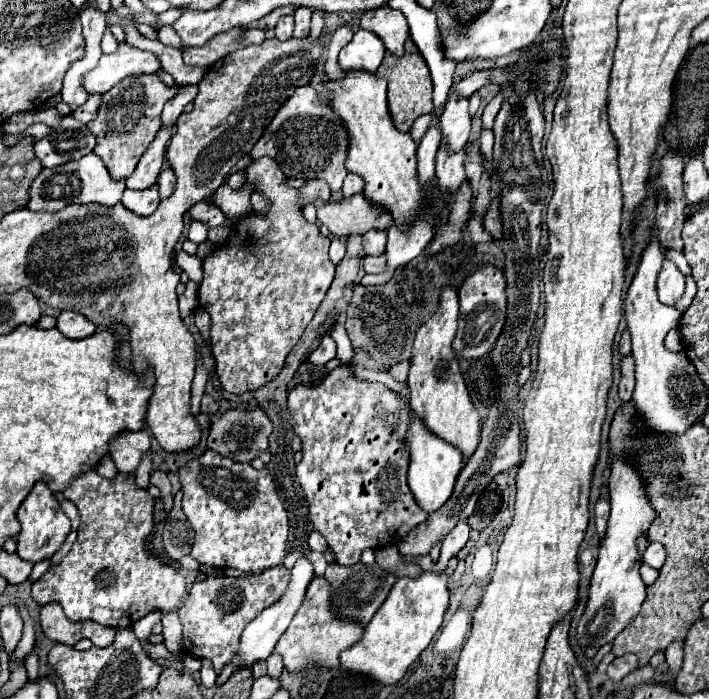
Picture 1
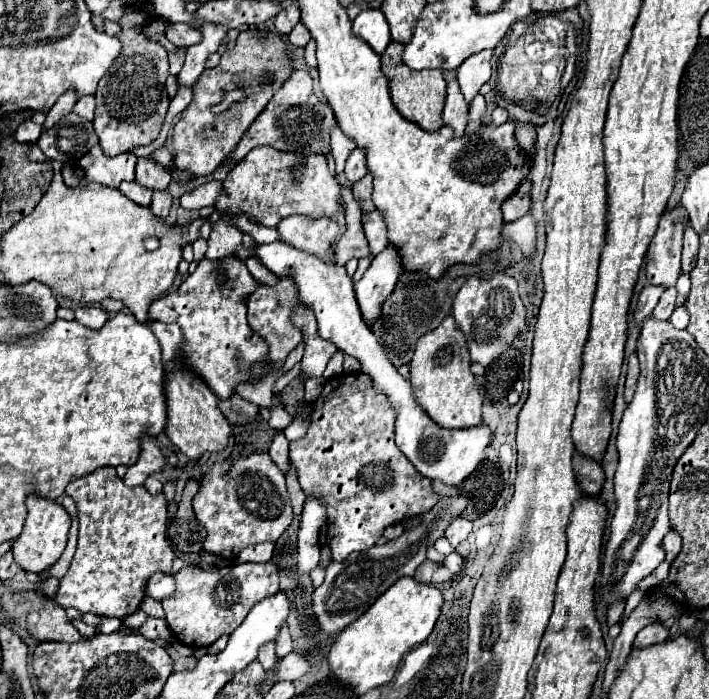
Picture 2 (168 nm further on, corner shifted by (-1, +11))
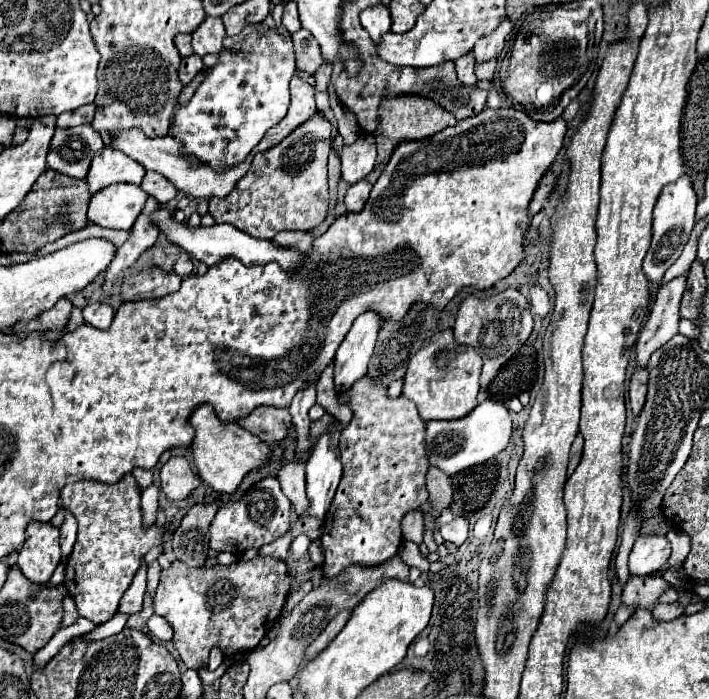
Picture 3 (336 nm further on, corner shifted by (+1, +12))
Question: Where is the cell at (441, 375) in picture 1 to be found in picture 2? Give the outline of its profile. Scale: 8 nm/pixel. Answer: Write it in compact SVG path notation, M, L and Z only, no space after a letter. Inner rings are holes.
M446 315L434 331L424 333L418 339L416 349L414 349L414 357L410 361L410 383L414 387L418 403L424 407L426 413L430 413L430 417L440 427L448 427L448 429L460 429L462 427L464 429L464 427L474 427L474 425L482 423L484 398L481 393L478 393L476 378L470 369L470 357L468 357L468 349L464 345L464 335L458 331L456 321L454 321L452 315Z

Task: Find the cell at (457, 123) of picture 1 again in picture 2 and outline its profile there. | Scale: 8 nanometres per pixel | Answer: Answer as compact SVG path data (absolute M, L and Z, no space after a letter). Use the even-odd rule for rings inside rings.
M492 51L476 53L476 55L468 57L468 61L464 61L456 69L456 79L458 79L460 91L462 91L462 95L464 95L468 105L472 103L472 99L480 91L482 83L486 83L490 79L490 73L492 73L490 57L492 57Z

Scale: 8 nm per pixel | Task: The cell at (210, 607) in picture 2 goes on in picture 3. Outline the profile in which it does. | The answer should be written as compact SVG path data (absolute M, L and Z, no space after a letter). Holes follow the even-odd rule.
M258 556L248 562L238 560L230 566L216 564L212 568L188 568L176 560L160 574L154 612L172 626L172 644L180 660L188 668L200 670L208 666L208 654L214 646L218 646L224 656L236 656L256 648L280 618L288 590L284 560L270 556ZM268 620L270 628L264 628Z

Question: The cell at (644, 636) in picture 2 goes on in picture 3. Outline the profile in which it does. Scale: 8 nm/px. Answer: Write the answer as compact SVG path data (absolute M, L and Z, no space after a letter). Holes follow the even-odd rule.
M674 602L674 604L656 604L654 606L654 618L658 618L658 620L674 620L682 614L684 614L684 606L680 606L678 602Z

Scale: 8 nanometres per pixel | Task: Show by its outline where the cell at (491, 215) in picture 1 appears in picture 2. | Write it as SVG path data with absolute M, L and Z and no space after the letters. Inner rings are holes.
M524 181L520 183L520 187L502 203L502 219L506 223L520 219L522 215L528 213L528 205L530 205L530 191L532 191L532 183Z

